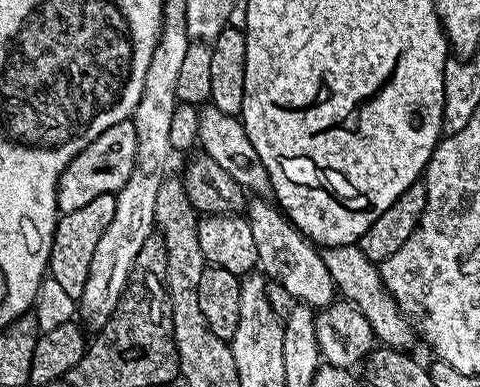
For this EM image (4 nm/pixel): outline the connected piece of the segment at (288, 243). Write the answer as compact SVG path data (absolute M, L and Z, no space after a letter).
M257 196L248 203L247 207L251 236L255 239L257 260L264 277L270 282L287 288L298 303L314 308L333 305L335 287L331 280L331 272L327 272L322 251L285 218L272 201L269 201L270 203L265 201L269 200Z

